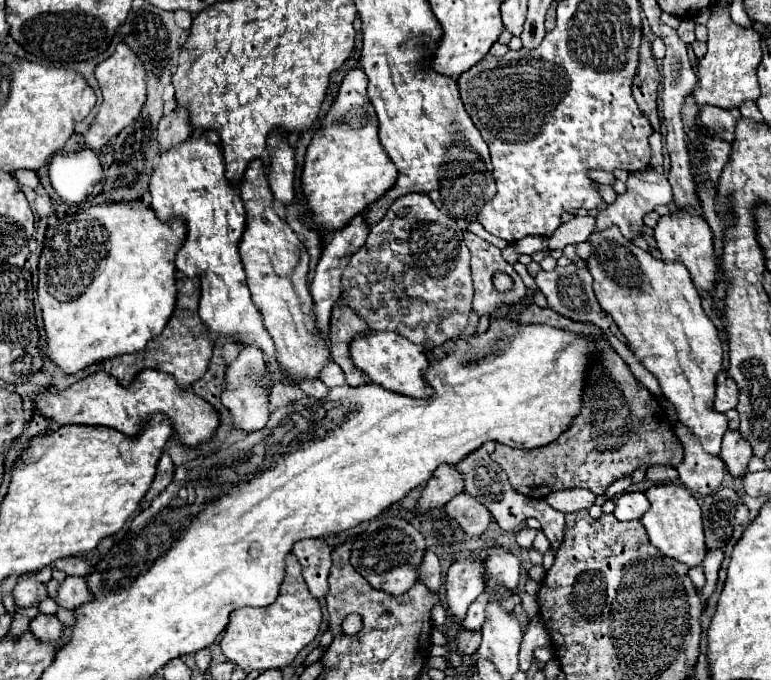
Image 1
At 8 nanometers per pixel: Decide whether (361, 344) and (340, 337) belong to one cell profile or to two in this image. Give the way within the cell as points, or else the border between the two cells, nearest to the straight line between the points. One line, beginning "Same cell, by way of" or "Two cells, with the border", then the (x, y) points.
Two cells, with the border (368, 381), (365, 373), (352, 363), (350, 341), (356, 335), (369, 332)

